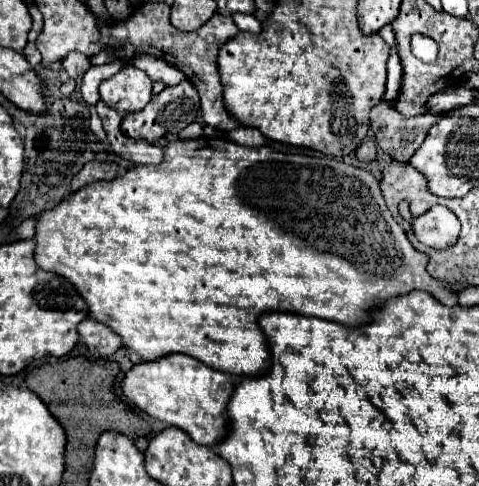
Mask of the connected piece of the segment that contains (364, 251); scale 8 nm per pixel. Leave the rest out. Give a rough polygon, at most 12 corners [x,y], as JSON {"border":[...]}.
{"border":[[168,141],[36,217],[146,361],[262,375],[264,311],[452,307],[380,181]]}

